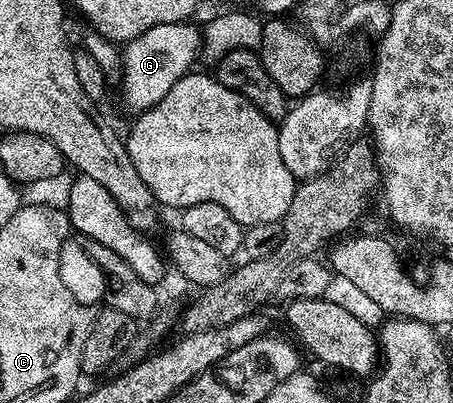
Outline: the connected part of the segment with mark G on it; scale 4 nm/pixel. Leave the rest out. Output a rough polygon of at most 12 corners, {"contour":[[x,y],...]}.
{"contour":[[192,21],[124,43],[121,94],[149,110],[202,53]]}

